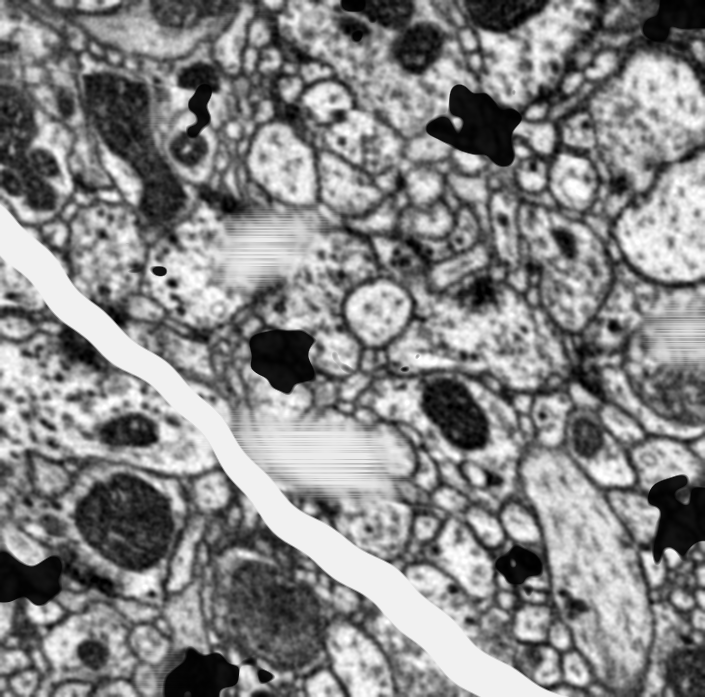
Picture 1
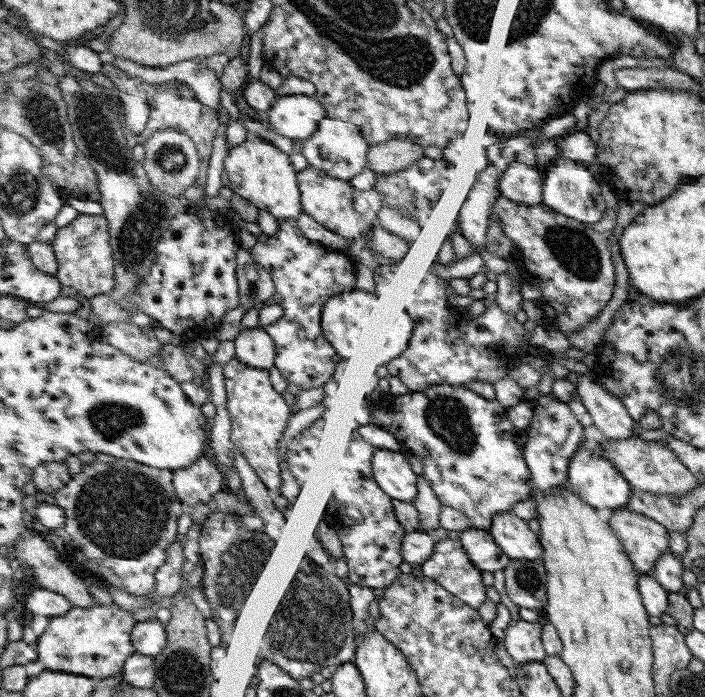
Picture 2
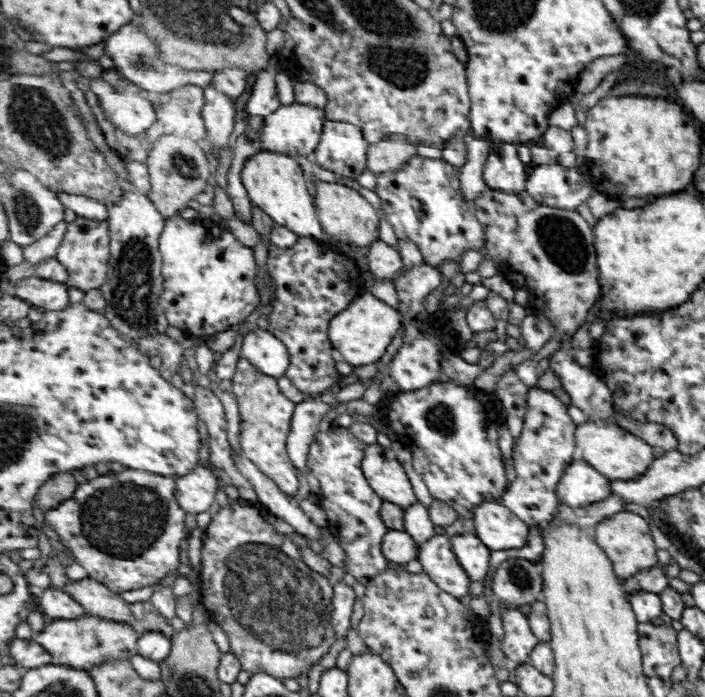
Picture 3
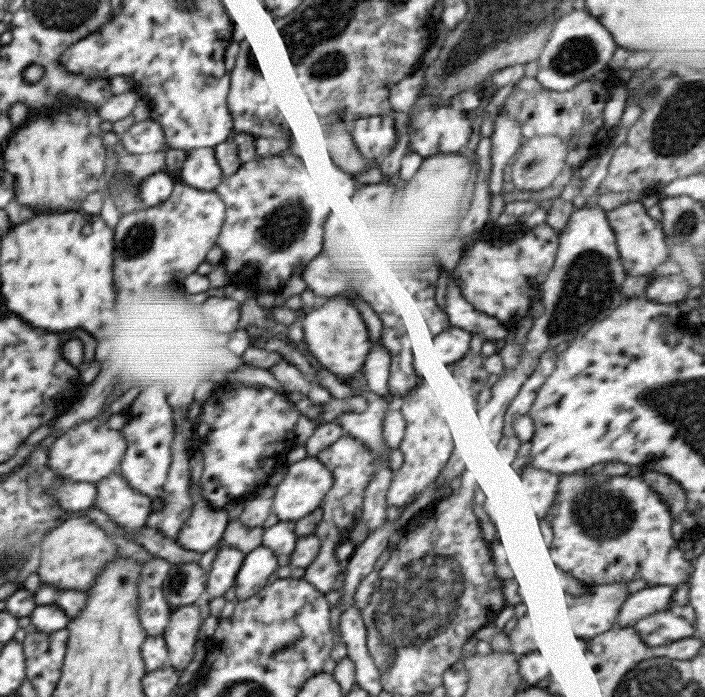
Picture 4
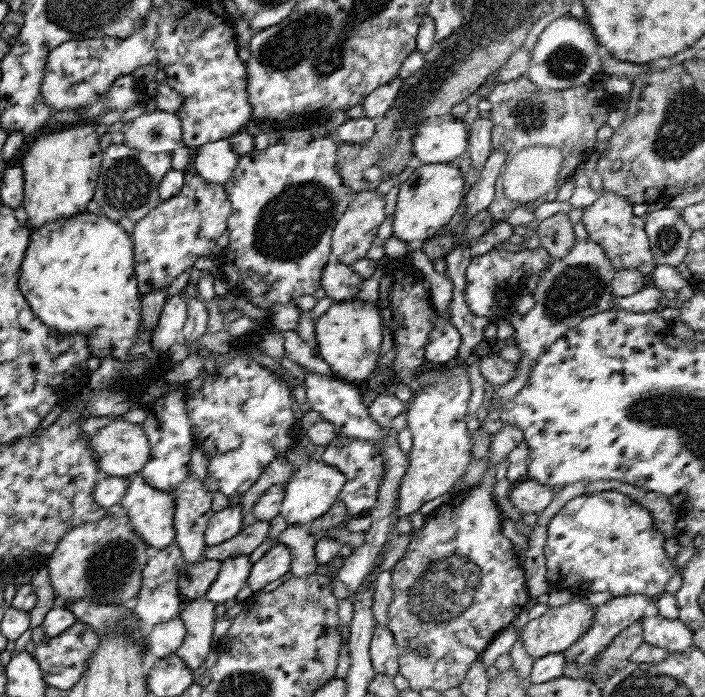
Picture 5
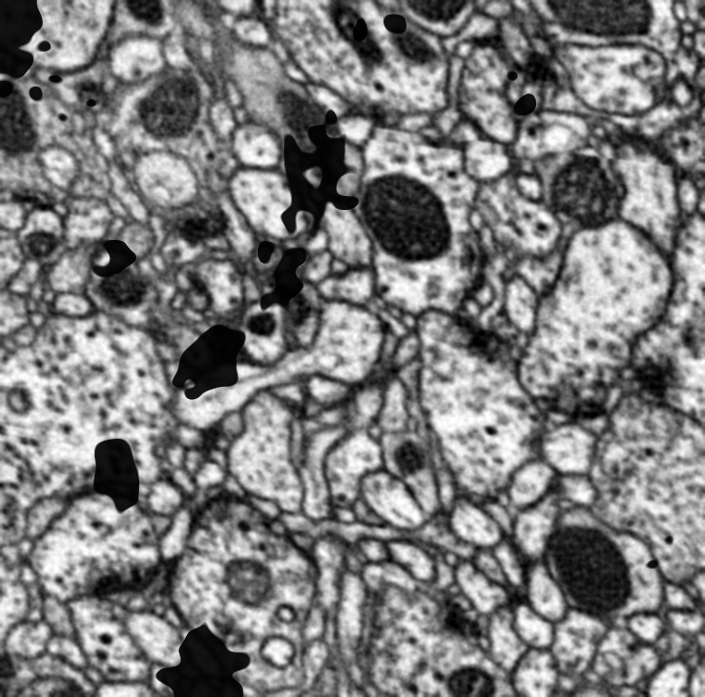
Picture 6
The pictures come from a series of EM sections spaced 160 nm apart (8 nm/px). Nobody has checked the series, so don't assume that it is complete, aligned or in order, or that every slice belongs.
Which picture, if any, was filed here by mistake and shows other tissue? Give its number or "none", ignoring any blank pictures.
none

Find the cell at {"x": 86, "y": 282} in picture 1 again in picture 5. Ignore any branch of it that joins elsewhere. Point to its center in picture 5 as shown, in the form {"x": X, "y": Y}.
{"x": 609, "y": 221}

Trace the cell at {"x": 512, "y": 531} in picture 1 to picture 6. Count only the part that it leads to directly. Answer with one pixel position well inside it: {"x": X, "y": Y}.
{"x": 470, "y": 521}

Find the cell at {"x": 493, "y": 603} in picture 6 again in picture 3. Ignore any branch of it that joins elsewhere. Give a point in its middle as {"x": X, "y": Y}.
{"x": 474, "y": 556}

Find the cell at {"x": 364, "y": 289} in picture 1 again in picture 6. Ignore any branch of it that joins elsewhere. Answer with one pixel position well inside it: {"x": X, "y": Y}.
{"x": 349, "y": 347}

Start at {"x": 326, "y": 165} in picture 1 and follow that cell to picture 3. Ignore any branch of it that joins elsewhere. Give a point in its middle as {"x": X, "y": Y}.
{"x": 345, "y": 214}

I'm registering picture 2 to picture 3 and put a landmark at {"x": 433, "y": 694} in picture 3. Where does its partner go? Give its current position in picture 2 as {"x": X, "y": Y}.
{"x": 443, "y": 696}

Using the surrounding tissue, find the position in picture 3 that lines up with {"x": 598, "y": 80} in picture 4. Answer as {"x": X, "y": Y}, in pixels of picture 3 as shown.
{"x": 117, "y": 85}

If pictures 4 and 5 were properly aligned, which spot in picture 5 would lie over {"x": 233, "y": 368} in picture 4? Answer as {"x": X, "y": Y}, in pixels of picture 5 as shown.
{"x": 241, "y": 364}

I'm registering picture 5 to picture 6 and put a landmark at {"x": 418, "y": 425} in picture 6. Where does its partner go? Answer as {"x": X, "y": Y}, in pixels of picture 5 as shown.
{"x": 286, "y": 425}

